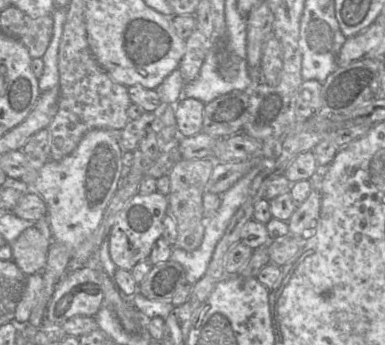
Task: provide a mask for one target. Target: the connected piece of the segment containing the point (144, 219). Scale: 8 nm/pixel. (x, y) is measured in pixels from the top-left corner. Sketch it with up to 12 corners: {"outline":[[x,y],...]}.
{"outline":[[137,193],[109,234],[117,268],[148,260],[162,237],[168,199]]}

